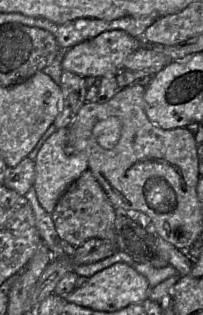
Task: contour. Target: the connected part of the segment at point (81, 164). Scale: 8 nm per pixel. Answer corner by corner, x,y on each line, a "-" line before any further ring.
59,128
53,132
39,149
35,159
35,178
33,188
41,207
51,215
66,189
88,170
87,157
83,153
68,155
65,147
68,142
69,128

